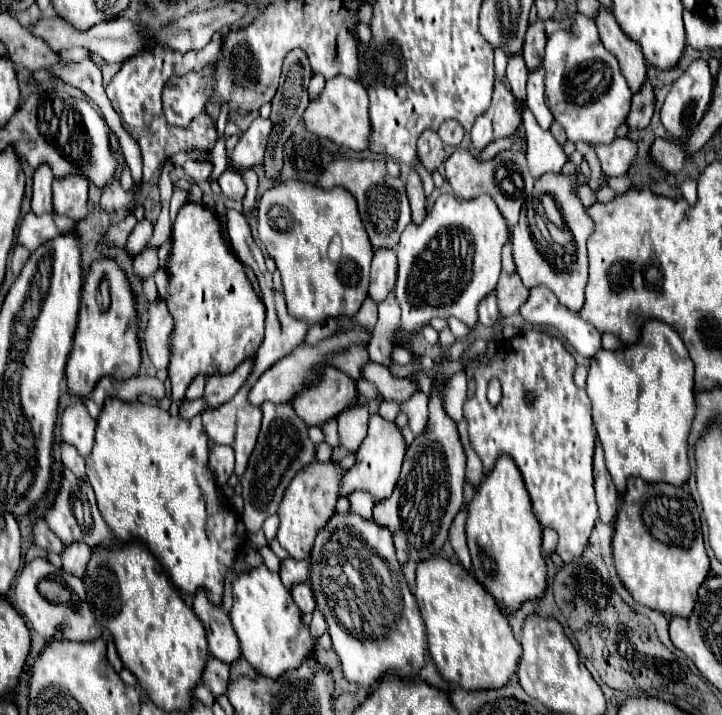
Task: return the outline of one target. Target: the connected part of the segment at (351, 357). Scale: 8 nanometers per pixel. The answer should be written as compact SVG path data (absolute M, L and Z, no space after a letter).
M346 350L346 354L336 354L330 366L338 366L338 370L346 370L346 374L350 374L354 380L360 380L362 368L370 360L366 352L368 350Z

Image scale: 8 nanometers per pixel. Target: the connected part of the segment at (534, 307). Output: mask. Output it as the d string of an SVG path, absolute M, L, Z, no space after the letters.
M532 288L530 290L530 298L524 302L524 306L520 308L520 314L526 322L526 328L548 328L548 330L556 330L580 356L584 358L592 358L600 348L602 348L602 334L590 326L588 322L584 322L576 312L566 310L556 298L554 294L550 294L550 290L546 288Z

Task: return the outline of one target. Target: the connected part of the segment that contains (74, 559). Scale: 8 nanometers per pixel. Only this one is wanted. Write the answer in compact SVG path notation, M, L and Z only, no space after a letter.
M74 542L70 546L64 548L62 552L62 562L64 562L64 572L72 574L72 576L78 576L82 578L86 574L86 566L88 566L88 560L92 556L92 548L82 544L82 542Z

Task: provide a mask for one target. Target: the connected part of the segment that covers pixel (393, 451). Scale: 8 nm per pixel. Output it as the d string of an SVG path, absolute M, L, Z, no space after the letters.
M378 414L372 416L368 436L364 438L362 446L356 452L356 464L342 474L338 498L346 498L356 490L364 490L364 492L372 494L374 502L386 500L398 482L404 454L406 454L406 444L402 442L402 436L398 434L398 428L394 426L394 422L386 422Z

